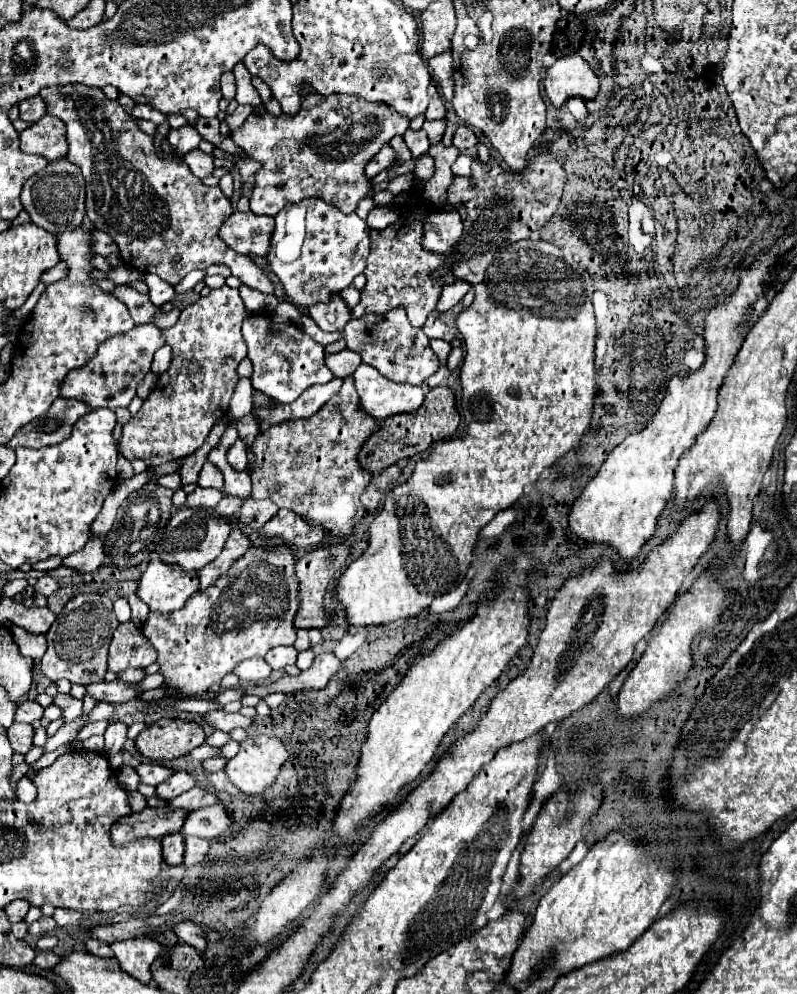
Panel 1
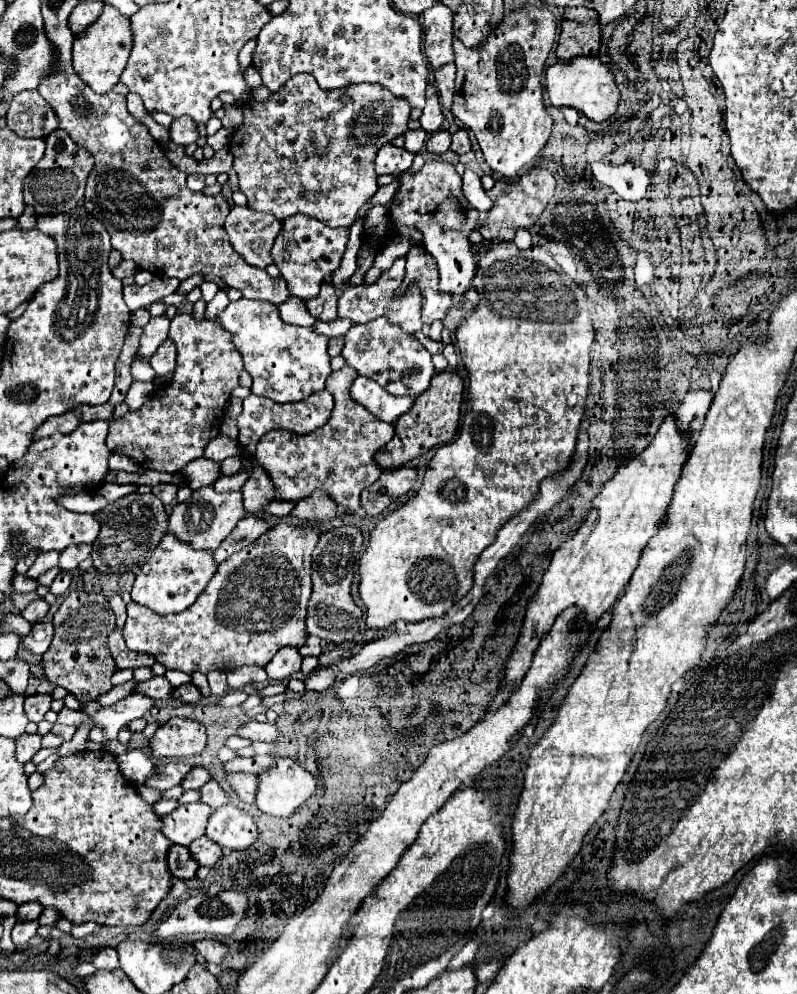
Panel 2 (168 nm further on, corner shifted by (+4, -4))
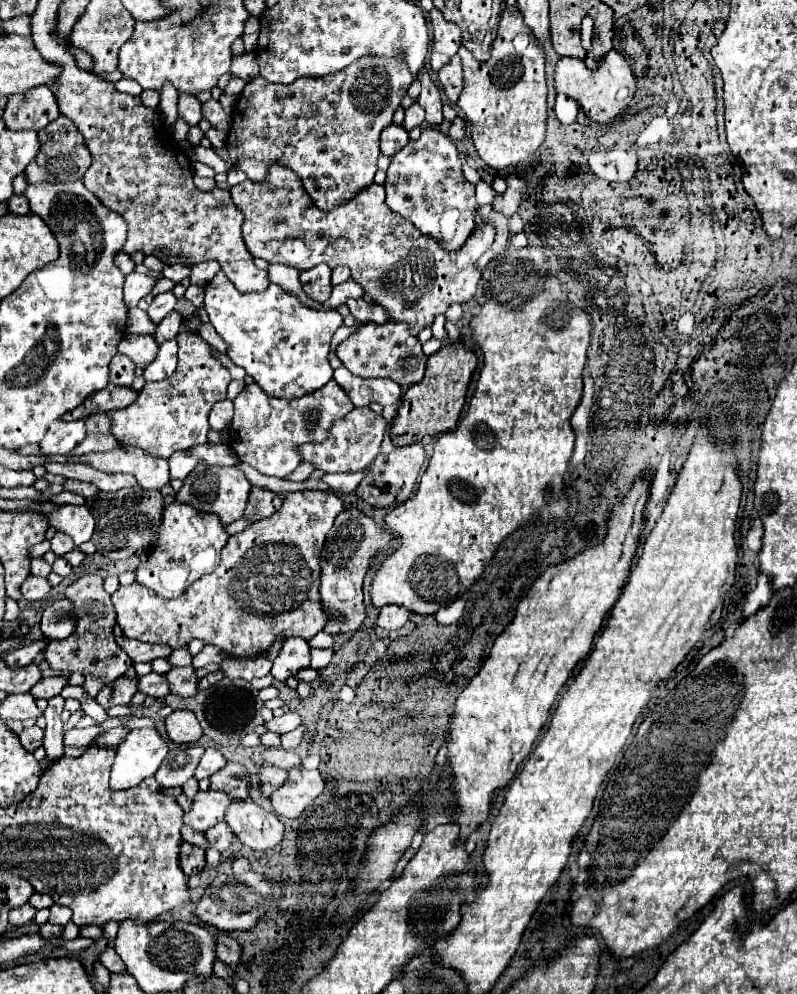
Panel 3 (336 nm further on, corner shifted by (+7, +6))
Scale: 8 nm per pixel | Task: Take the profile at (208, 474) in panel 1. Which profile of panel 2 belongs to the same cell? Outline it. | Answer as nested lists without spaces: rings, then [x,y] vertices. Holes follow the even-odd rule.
[[[243,467],[243,471],[239,471],[239,473],[235,473],[235,475],[225,475],[225,477],[221,477],[213,487],[215,487],[219,493],[239,491],[239,489],[245,485],[247,479],[249,479],[249,471]]]

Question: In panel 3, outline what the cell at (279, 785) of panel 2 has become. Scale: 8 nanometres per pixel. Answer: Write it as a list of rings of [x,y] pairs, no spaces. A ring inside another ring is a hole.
[[[292,767],[288,771],[288,781],[272,793],[270,803],[278,815],[296,819],[308,805],[312,805],[312,801],[324,791],[324,787],[326,781],[320,771]]]

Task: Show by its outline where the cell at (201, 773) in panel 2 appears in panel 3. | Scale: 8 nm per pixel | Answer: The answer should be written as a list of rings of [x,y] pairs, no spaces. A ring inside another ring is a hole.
[[[206,749],[204,755],[202,755],[202,759],[200,759],[200,763],[198,763],[198,767],[196,767],[194,777],[196,777],[198,781],[200,781],[200,779],[206,779],[206,777],[210,777],[212,773],[216,773],[218,769],[222,769],[224,765],[226,765],[226,759],[222,757],[220,751],[216,751],[216,749]]]

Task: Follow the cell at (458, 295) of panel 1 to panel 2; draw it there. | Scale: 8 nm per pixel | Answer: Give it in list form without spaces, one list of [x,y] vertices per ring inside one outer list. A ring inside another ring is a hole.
[[[435,157],[427,159],[419,173],[405,171],[397,177],[399,187],[393,195],[393,209],[391,215],[395,223],[415,227],[423,235],[425,249],[437,259],[439,263],[439,289],[449,295],[463,295],[471,287],[471,279],[475,277],[477,259],[473,255],[469,233],[477,227],[479,211],[471,207],[467,197],[461,189],[461,175],[457,175],[455,165]]]

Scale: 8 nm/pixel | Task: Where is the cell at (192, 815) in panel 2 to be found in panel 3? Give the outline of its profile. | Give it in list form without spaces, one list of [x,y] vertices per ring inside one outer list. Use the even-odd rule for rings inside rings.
[[[212,789],[198,791],[196,797],[192,799],[190,811],[184,813],[182,821],[194,831],[206,831],[224,819],[224,809],[232,801],[238,801],[238,799],[228,797],[226,793],[220,793],[220,791],[212,791]]]

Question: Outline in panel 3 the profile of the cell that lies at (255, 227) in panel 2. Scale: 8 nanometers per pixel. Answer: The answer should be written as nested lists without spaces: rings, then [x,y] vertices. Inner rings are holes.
[[[278,165],[272,167],[268,173],[268,183],[264,185],[252,185],[250,181],[244,181],[230,189],[234,205],[244,215],[242,223],[242,237],[252,253],[252,257],[260,257],[268,263],[282,263],[296,269],[310,269],[318,263],[326,263],[328,267],[346,265],[352,269],[352,279],[358,281],[366,297],[376,301],[378,305],[384,305],[384,309],[390,309],[392,321],[404,321],[408,323],[408,329],[412,335],[418,335],[420,329],[432,325],[434,317],[444,313],[448,305],[452,303],[466,303],[474,297],[480,281],[480,271],[476,271],[476,261],[480,255],[492,245],[494,241],[494,227],[492,223],[482,223],[476,215],[478,231],[466,241],[464,249],[460,253],[444,253],[432,237],[420,233],[412,223],[404,221],[404,217],[398,217],[388,209],[384,201],[384,187],[372,183],[352,205],[340,205],[340,209],[334,209],[332,213],[320,213],[308,201],[308,195],[304,193],[304,187],[300,185],[300,179],[290,169],[280,169]]]

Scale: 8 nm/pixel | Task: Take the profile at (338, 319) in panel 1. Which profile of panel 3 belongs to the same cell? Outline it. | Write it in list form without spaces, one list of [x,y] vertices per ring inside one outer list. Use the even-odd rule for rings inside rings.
[[[316,265],[316,267],[300,273],[300,283],[310,299],[314,299],[318,303],[328,301],[328,297],[332,293],[330,273],[332,273],[332,269],[328,265]]]

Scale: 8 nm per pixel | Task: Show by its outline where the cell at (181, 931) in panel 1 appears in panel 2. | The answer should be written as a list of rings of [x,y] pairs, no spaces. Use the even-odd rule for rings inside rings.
[[[201,939],[201,941],[195,943],[195,947],[209,963],[217,963],[219,965],[227,955],[227,947],[217,939]]]

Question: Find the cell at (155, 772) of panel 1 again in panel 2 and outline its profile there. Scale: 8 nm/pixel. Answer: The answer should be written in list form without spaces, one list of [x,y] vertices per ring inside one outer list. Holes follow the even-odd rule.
[[[183,761],[165,763],[165,765],[161,767],[161,773],[159,773],[157,777],[151,777],[145,785],[147,785],[147,787],[153,787],[153,789],[159,789],[159,791],[171,789],[171,787],[179,785],[191,769],[193,769],[193,765],[183,763]]]

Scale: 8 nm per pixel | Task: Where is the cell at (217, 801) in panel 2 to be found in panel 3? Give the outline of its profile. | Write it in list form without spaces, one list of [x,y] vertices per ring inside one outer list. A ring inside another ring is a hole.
[[[228,763],[224,769],[216,771],[210,777],[210,789],[222,791],[230,797],[248,797],[248,787],[250,787],[250,777],[246,773],[246,767],[240,763]]]

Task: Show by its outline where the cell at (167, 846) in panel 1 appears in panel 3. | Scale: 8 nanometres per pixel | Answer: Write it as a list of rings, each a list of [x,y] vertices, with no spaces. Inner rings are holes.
[[[182,841],[180,843],[180,869],[190,877],[190,875],[200,873],[202,867],[204,867],[204,849]]]

